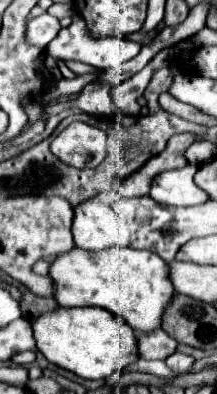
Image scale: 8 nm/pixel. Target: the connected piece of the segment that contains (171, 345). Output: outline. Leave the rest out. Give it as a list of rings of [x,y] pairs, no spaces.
[[[155,330],[147,336],[139,336],[141,358],[169,358],[177,350],[177,342],[163,330]]]

